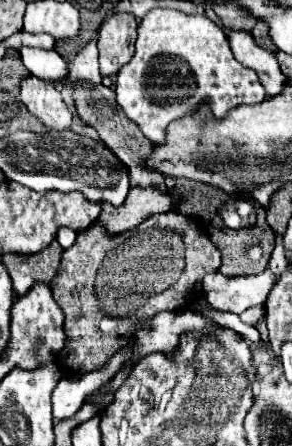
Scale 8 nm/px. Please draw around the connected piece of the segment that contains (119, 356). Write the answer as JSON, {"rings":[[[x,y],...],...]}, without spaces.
{"rings":[[[128,344],[116,351],[107,361],[107,367],[101,371],[75,373],[75,375],[63,377],[53,391],[53,417],[57,421],[73,417],[85,403],[85,397],[97,391],[116,373],[123,360],[131,354],[131,350],[132,346]]]}

